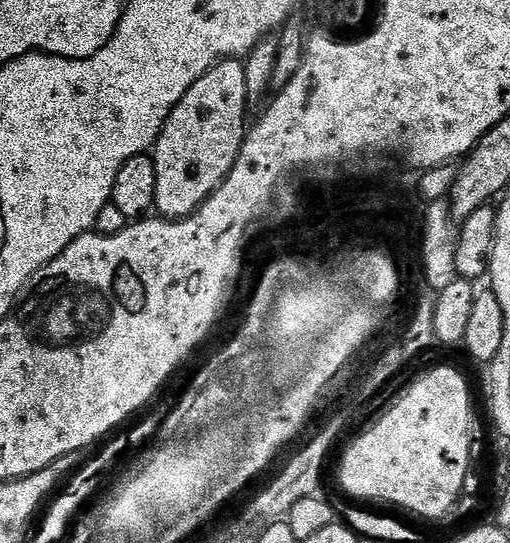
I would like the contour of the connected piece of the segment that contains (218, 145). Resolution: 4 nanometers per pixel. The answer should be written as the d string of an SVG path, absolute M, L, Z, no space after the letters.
M231 58L229 60L219 60L216 66L212 66L208 70L208 74L204 74L193 86L188 90L188 94L184 94L184 98L180 98L180 102L172 110L172 114L166 120L166 125L162 127L161 134L158 135L158 140L153 146L152 155L154 158L154 165L156 166L156 202L154 207L159 217L167 220L185 220L204 201L207 200L216 189L228 178L228 174L236 166L236 158L242 149L242 143L246 140L248 131L248 120L246 124L246 104L248 105L248 86L244 82L245 63L241 59Z

